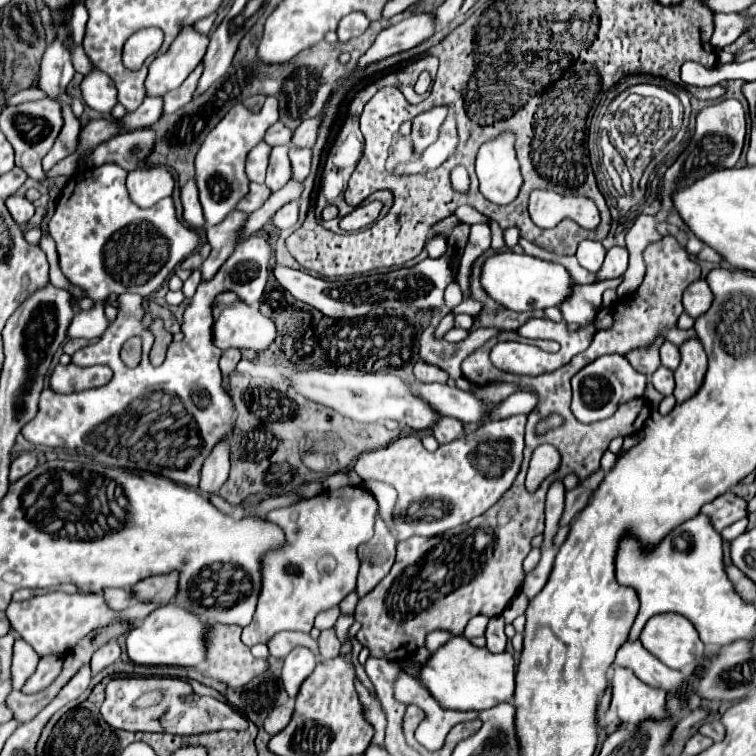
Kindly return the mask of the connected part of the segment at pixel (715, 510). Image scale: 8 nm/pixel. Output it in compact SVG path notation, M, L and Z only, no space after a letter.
M725 492L715 502L705 504L701 508L701 512L707 514L711 518L713 526L721 532L725 526L729 526L741 518L747 518L747 502L733 492Z

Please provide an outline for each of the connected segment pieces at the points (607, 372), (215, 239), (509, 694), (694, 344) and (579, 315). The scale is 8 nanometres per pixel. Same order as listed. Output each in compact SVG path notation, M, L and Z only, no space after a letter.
M619 354L601 356L593 364L587 364L585 368L581 368L571 378L571 386L573 386L571 410L573 410L575 418L585 424L605 420L611 414L615 414L619 404L633 400L633 398L641 398L645 384L647 384L647 376L633 370L633 366L629 364L629 360L625 356L619 356Z
M233 210L223 222L219 222L217 226L207 226L205 228L205 236L207 236L207 242L211 244L211 254L209 258L203 262L201 266L201 276L203 280L211 280L217 270L223 266L223 262L229 258L229 254L233 252L235 248L235 240L237 240L237 234L245 222L245 214L243 212L237 212Z
M453 636L423 666L421 684L451 710L487 710L501 702L511 702L515 692L515 658L511 652L493 654L473 646L465 636Z
M687 340L681 346L681 364L675 370L675 400L677 404L695 396L707 372L707 354L699 340Z
M623 276L610 280L601 280L595 284L575 286L573 294L561 304L561 312L567 324L589 326L595 324L595 316L601 308L601 294L608 288L617 288L623 281Z

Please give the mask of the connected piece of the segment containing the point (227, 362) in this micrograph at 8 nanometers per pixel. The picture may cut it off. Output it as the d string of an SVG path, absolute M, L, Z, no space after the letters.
M235 348L225 350L221 360L219 360L219 368L221 368L221 374L223 374L223 386L225 386L227 394L231 394L231 390L229 390L229 374L235 370L239 360L241 360L241 352L235 350Z

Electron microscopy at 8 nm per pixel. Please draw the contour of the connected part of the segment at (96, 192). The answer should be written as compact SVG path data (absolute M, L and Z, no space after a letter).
M103 164L97 168L79 170L77 176L73 176L65 184L63 192L57 198L55 214L49 220L47 228L57 244L61 272L71 282L71 286L81 288L93 300L91 310L79 312L73 318L71 328L67 330L69 338L87 338L87 340L99 338L111 326L111 320L105 316L105 302L111 294L133 292L133 294L141 294L143 298L151 296L171 276L177 264L183 258L187 258L199 244L197 230L187 228L183 222L177 220L171 198L163 198L153 208L143 210L129 200L125 190L125 178L127 172L117 164Z

